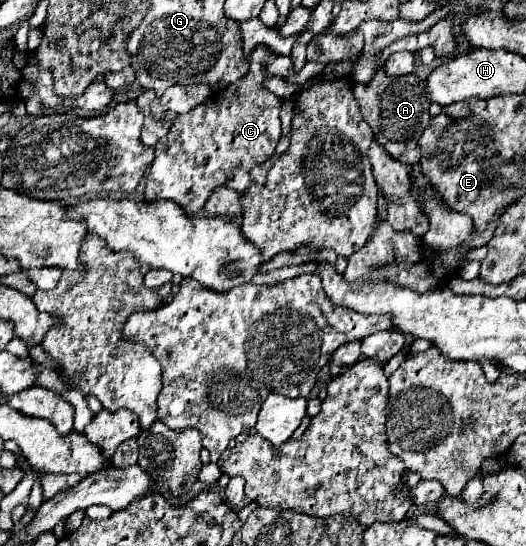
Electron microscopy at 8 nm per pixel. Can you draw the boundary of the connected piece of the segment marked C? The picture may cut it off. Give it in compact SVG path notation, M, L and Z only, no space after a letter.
M257 46L245 78L213 92L207 102L175 118L169 134L155 146L155 160L147 176L147 200L171 200L187 214L195 214L215 186L225 184L235 192L243 192L249 186L249 170L257 162L271 158L281 138L281 98L263 88L263 80L269 76L263 70L267 52L267 46Z

